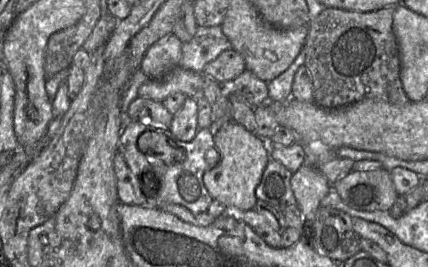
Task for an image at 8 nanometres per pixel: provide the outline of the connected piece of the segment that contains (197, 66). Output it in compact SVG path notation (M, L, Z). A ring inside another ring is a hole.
M197 25L194 37L182 44L180 66L202 73L208 63L229 49L232 49L232 45L224 35L221 25L211 27Z

